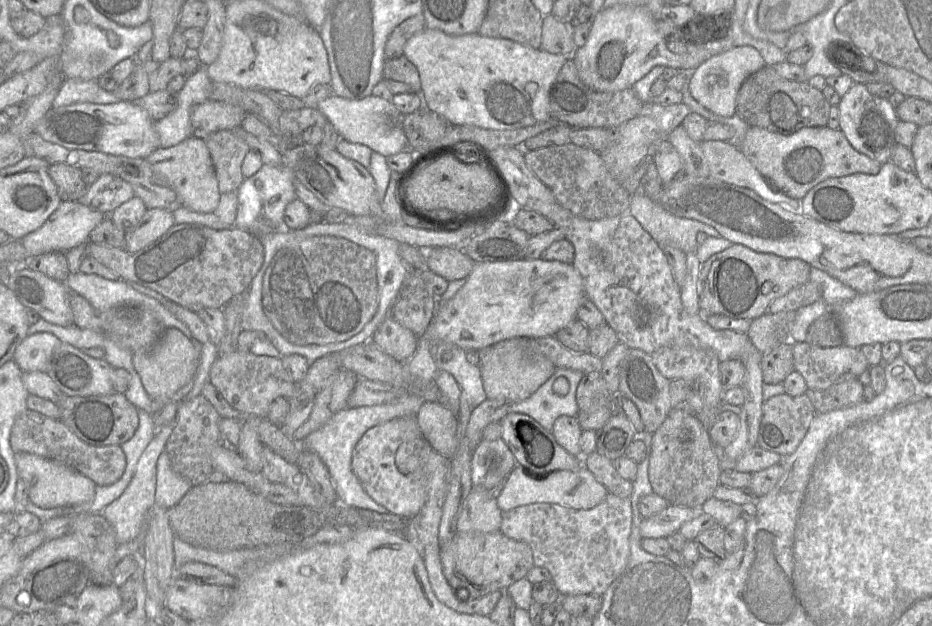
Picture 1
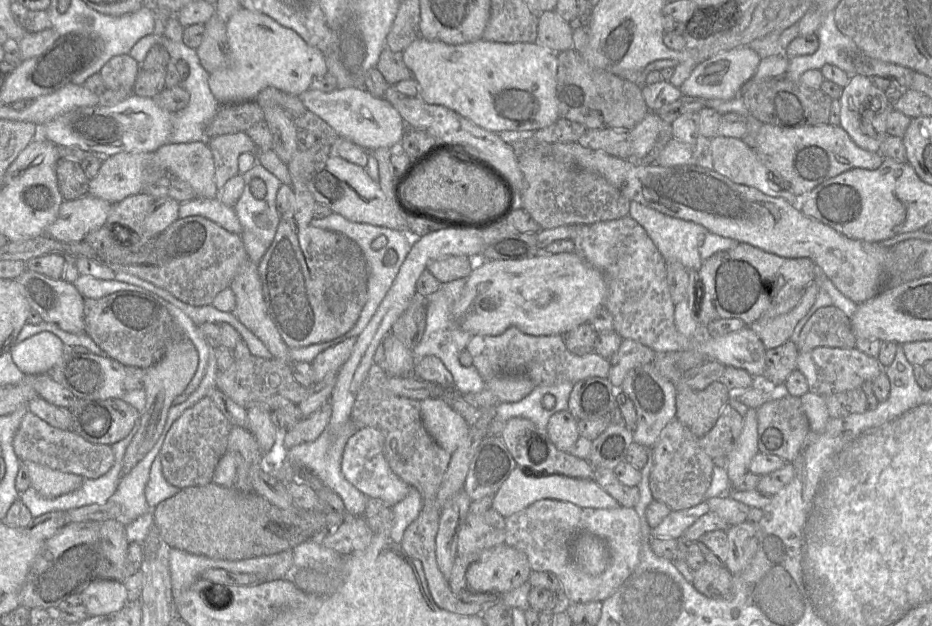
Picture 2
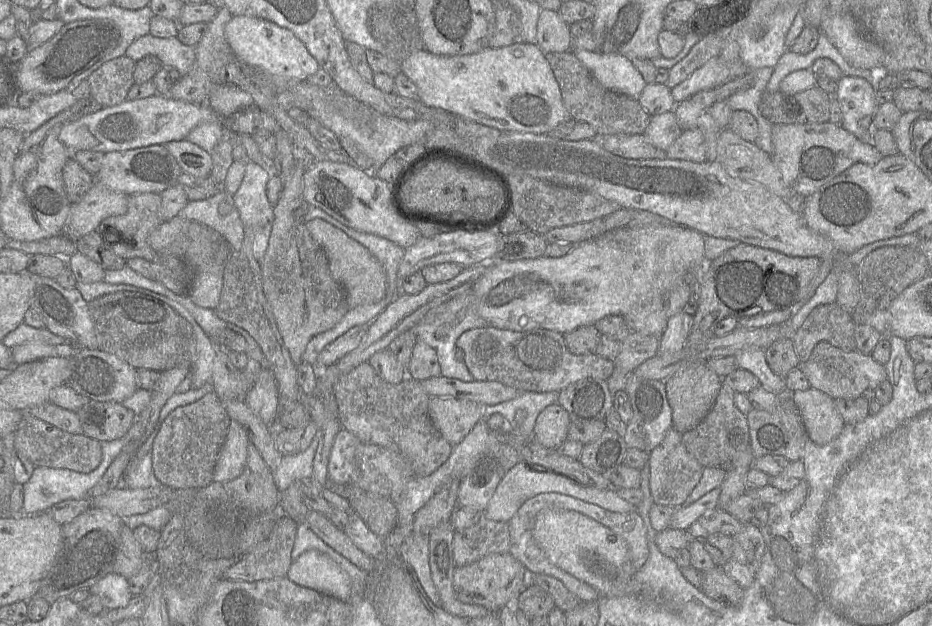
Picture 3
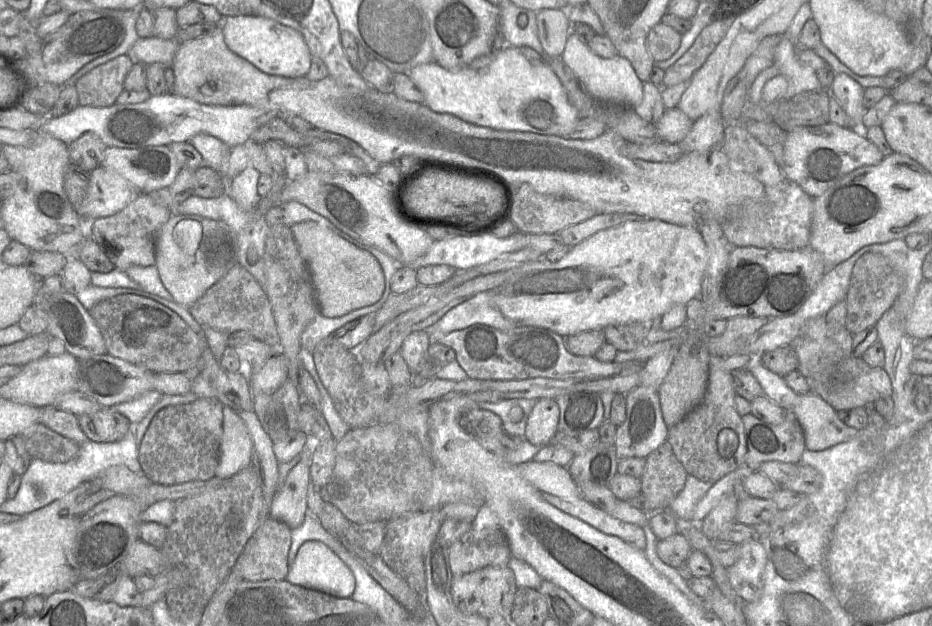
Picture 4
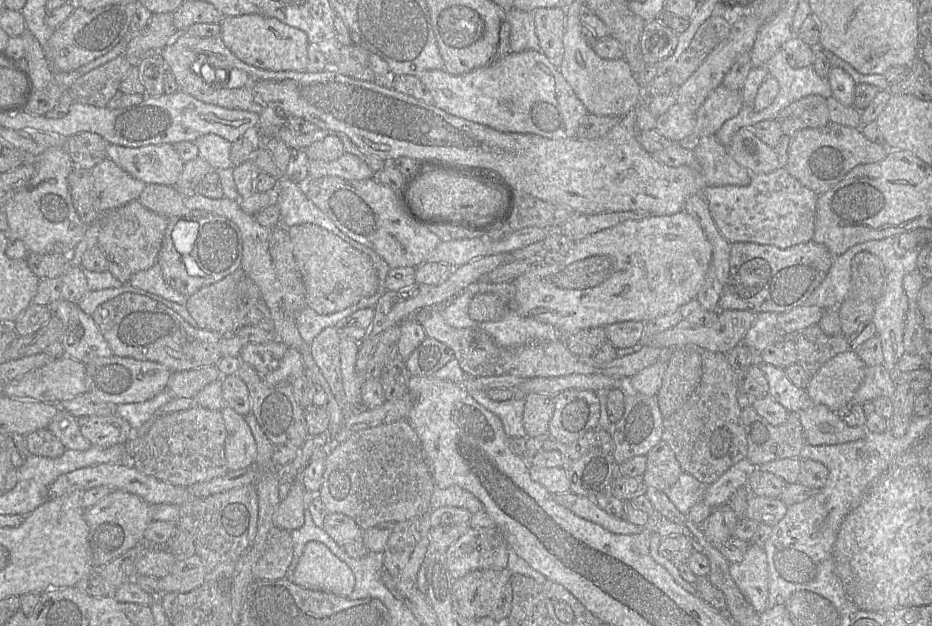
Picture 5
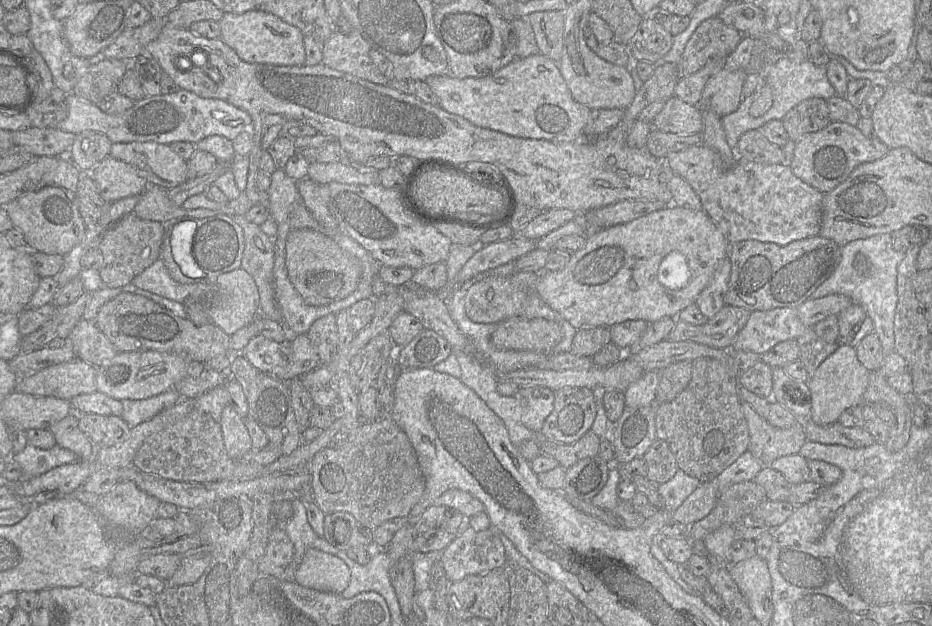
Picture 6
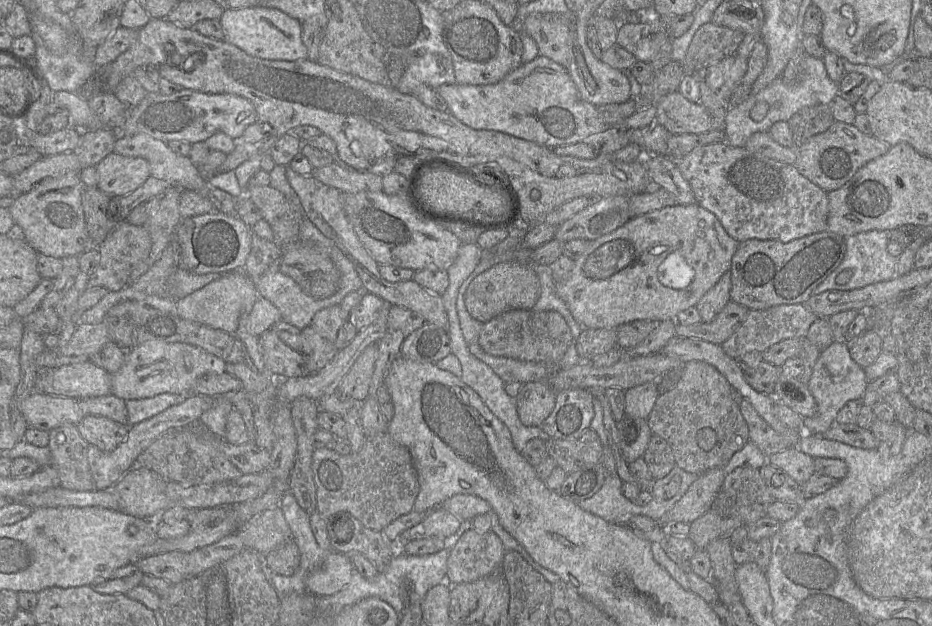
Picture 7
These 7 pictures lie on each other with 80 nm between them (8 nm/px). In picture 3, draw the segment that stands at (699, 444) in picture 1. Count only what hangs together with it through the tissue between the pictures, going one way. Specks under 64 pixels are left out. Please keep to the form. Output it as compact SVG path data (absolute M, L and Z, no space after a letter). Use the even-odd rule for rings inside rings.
M671 427L662 442L649 453L649 486L655 504L681 507L699 483L704 467L686 450L682 434Z

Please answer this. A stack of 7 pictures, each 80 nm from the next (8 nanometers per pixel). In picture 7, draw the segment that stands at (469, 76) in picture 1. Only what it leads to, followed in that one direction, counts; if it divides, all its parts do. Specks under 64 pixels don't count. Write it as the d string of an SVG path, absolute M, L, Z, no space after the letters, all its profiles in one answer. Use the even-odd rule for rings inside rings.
M541 54L530 62L522 63L497 83L488 85L443 84L436 91L446 101L448 111L468 127L475 130L503 132L550 149L582 142L587 137L604 132L611 127L599 115L595 105L580 97L567 68Z

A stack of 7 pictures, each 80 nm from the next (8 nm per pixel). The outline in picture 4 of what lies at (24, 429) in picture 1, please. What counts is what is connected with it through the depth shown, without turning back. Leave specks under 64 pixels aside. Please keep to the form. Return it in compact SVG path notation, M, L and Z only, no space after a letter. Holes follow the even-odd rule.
M36 423L21 435L25 449L31 459L48 463L65 463L74 459L80 445L42 423Z

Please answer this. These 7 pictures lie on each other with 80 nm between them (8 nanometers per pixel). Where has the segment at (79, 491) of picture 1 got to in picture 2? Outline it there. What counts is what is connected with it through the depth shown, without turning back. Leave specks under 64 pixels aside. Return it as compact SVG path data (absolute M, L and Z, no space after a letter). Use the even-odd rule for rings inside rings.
M30 461L22 464L28 471L30 486L44 498L55 498L75 491L81 487L85 479L77 474L53 470Z

